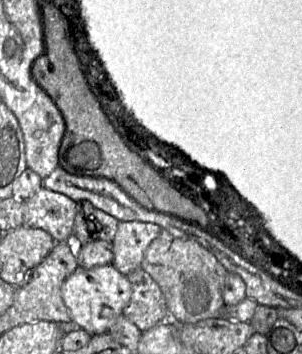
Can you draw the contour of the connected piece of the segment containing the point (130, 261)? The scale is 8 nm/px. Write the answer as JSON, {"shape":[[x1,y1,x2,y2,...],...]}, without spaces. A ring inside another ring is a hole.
{"shape":[[119,221,111,242,113,247,111,265,124,276,140,268,148,246,161,230,152,223]]}

